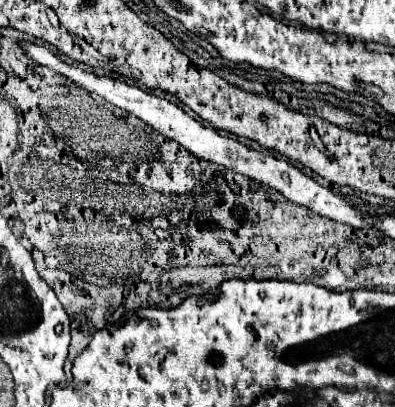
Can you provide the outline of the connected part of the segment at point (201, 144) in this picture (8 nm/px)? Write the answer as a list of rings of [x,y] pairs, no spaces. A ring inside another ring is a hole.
[[[22,43],[22,47],[26,49],[26,53],[40,65],[44,67],[50,67],[54,69],[56,73],[62,73],[64,77],[68,77],[70,81],[74,81],[76,85],[88,89],[88,91],[94,91],[98,93],[100,97],[104,97],[106,101],[110,101],[112,105],[136,115],[138,119],[142,119],[144,123],[152,125],[158,133],[178,141],[182,147],[186,147],[192,155],[196,155],[198,159],[204,159],[204,161],[212,161],[212,163],[218,163],[226,169],[232,169],[248,179],[254,179],[266,187],[272,187],[276,189],[278,193],[282,193],[286,199],[290,199],[292,203],[296,205],[302,205],[302,207],[308,207],[310,211],[322,215],[322,217],[328,217],[332,221],[338,221],[338,223],[344,223],[344,225],[350,225],[354,229],[368,229],[370,225],[364,221],[364,215],[360,209],[356,209],[354,205],[350,205],[346,199],[342,199],[340,195],[332,193],[328,187],[322,187],[320,183],[316,183],[312,177],[304,175],[300,169],[296,169],[292,163],[288,163],[286,159],[278,159],[270,153],[260,153],[260,151],[254,151],[246,145],[242,145],[240,141],[236,139],[230,139],[230,137],[224,137],[220,135],[218,131],[214,131],[212,127],[206,127],[202,123],[198,123],[196,119],[192,119],[190,115],[186,115],[178,105],[170,103],[168,99],[164,97],[156,97],[136,85],[126,85],[124,81],[118,81],[118,79],[112,79],[112,77],[98,77],[94,73],[88,73],[80,67],[74,67],[74,65],[66,65],[62,59],[58,59],[56,55],[52,55],[46,47],[40,47],[40,45],[32,45],[32,43]]]

